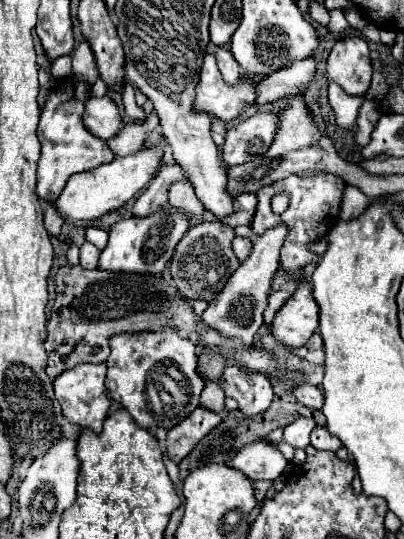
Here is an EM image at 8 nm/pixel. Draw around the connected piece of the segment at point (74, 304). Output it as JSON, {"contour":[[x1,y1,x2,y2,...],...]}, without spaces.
{"contour":[[62,266,56,276,56,300,52,306,52,314,48,320,48,338,46,338,46,352,48,352,48,376,54,378,60,372,76,366,78,362,90,362,90,364,100,364,106,362,110,354,108,338,118,332,140,332,140,330,162,330,164,326,172,326,180,332,180,336,190,338,198,346,216,346,222,354,230,356,230,364,240,364,248,370,258,370,262,374,272,374,276,370,276,364,272,362,270,354,264,352,260,346,246,348,242,346,240,340,226,340,218,332,206,328,200,320,196,320,192,306,188,300,182,298,182,294,176,290,172,280,166,276,152,276,152,274,124,274,124,272,102,272,102,270,84,270,80,266]]}

